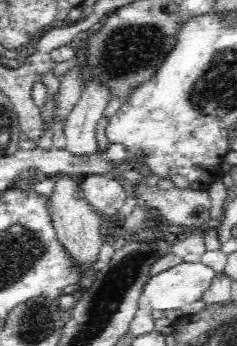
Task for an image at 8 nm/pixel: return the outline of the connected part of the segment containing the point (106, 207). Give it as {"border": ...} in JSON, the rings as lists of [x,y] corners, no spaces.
{"border":[[[90,175],[81,178],[81,190],[92,209],[100,214],[118,214],[127,199],[127,192],[117,180]]]}

